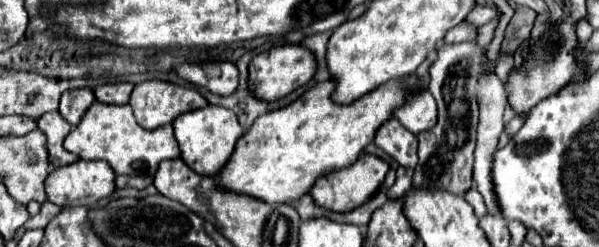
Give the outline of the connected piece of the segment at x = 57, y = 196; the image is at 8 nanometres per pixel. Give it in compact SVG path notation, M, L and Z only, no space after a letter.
M76 160L48 174L46 194L50 202L62 208L68 208L68 204L94 206L116 190L114 178L112 168L104 160Z

